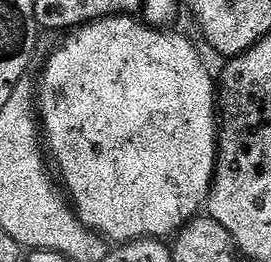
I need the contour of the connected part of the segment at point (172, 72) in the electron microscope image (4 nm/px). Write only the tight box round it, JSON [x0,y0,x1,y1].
[36,16,220,246]

